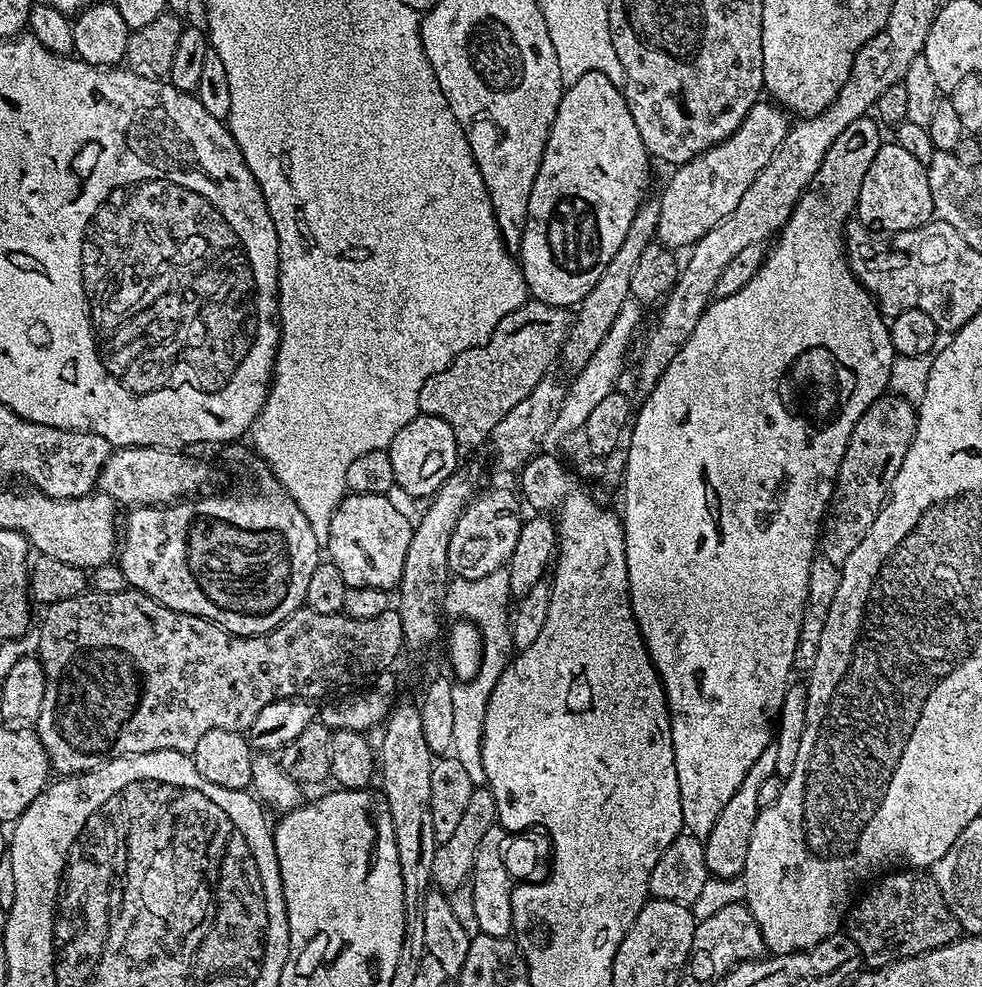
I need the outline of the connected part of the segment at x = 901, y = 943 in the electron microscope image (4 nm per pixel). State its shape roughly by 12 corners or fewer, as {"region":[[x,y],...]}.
{"region":[[931,873],[881,877],[846,934],[869,969],[933,952],[960,923]]}

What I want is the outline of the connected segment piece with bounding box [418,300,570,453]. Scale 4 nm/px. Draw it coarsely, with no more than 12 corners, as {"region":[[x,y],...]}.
{"region":[[523,304],[426,378],[461,453],[549,375],[569,309]]}

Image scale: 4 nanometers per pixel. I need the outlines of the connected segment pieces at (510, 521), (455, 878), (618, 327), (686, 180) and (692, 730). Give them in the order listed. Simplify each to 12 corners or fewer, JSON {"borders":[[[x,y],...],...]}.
{"borders":[[[481,491],[454,526],[448,571],[503,569],[518,542],[522,500]],[[473,787],[432,883],[458,926],[480,932],[472,893],[478,842],[496,823],[494,794]],[[622,302],[594,358],[571,377],[562,424],[579,433],[617,391],[645,305]],[[757,102],[730,138],[673,171],[656,240],[698,243],[782,146],[790,116]],[[834,138],[626,440],[701,841],[773,743],[889,321]]]}

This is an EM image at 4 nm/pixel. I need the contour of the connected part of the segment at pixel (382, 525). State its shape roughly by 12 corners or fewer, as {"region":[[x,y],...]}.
{"region":[[348,494],[326,552],[350,588],[392,590],[413,521],[387,495]]}

